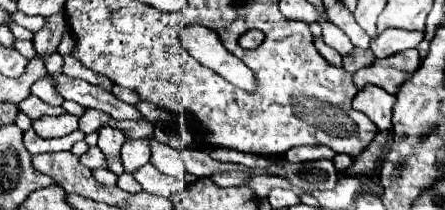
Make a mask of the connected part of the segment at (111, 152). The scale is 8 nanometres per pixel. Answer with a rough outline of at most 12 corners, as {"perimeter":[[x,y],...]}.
{"perimeter":[[117,127],[99,129],[97,145],[109,171],[123,173],[119,149],[127,133]]}

